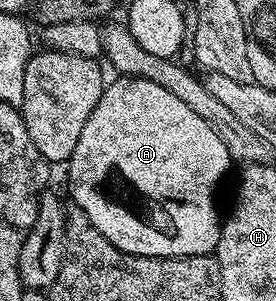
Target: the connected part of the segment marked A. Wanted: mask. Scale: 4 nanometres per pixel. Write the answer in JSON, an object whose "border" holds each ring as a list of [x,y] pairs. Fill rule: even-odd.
{"border":[[[120,77],[117,83],[109,82],[104,88],[98,105],[94,105],[94,113],[90,113],[90,121],[86,121],[86,129],[82,129],[82,137],[78,137],[78,145],[74,145],[74,153],[68,158],[66,170],[68,170],[68,183],[72,186],[71,202],[79,205],[82,213],[90,217],[92,227],[102,233],[118,249],[122,249],[131,255],[210,255],[213,254],[220,240],[222,230],[222,214],[216,208],[216,186],[228,175],[228,170],[234,167],[232,154],[222,145],[222,137],[194,113],[184,102],[178,101],[174,93],[162,89],[162,85],[154,85],[154,81]]]}

